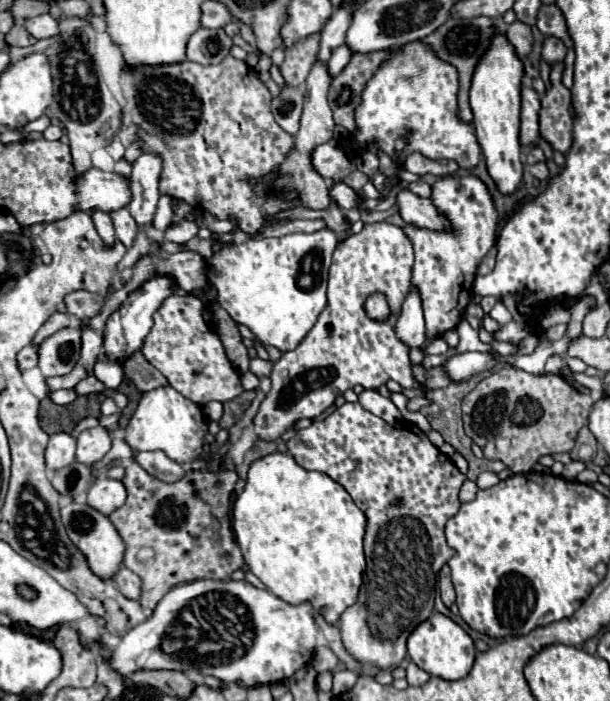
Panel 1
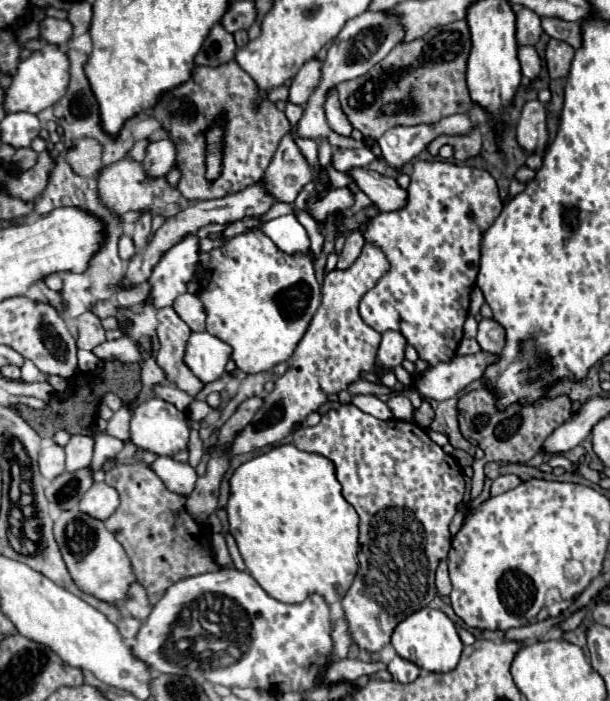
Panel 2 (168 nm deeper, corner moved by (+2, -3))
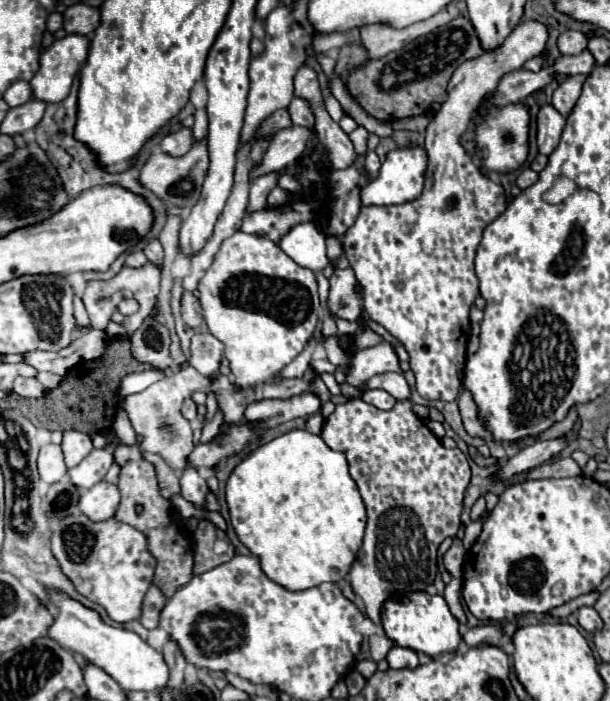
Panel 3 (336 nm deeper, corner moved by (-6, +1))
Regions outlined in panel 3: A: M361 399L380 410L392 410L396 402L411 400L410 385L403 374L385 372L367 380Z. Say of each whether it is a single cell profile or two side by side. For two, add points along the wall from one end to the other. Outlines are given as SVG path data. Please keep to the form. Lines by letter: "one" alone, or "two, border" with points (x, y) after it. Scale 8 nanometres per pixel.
A: two, border (364, 389), (385, 389), (397, 400)

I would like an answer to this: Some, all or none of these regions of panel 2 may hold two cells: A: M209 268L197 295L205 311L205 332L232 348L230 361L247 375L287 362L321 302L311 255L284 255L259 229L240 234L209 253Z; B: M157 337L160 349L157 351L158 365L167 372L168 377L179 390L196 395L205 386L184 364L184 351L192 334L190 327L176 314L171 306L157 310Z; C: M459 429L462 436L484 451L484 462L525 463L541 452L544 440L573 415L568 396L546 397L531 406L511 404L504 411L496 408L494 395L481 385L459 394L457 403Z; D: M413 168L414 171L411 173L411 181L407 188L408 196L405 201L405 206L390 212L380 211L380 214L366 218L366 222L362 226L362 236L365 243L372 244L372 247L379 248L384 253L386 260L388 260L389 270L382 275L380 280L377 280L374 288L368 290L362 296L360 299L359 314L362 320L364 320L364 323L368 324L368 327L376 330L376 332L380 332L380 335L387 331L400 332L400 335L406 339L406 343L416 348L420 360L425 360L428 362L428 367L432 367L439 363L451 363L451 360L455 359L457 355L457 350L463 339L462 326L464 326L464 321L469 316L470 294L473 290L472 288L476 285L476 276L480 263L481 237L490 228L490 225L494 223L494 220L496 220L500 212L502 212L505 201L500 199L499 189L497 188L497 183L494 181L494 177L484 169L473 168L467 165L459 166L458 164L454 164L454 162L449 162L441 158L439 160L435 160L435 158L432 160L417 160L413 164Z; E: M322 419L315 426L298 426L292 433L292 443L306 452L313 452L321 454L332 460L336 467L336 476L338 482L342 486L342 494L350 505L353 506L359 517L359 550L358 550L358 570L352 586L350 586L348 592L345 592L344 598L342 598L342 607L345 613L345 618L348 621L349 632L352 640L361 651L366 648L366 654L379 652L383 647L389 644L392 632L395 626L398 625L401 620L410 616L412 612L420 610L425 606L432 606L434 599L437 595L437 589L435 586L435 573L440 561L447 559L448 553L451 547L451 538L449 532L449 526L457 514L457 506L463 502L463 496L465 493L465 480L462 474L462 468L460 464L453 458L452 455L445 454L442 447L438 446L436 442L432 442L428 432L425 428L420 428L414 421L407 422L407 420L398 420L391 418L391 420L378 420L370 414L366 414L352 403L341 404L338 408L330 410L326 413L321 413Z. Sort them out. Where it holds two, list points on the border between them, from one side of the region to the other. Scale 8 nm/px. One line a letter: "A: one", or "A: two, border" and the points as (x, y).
A: one
B: one
C: one
D: one
E: one

